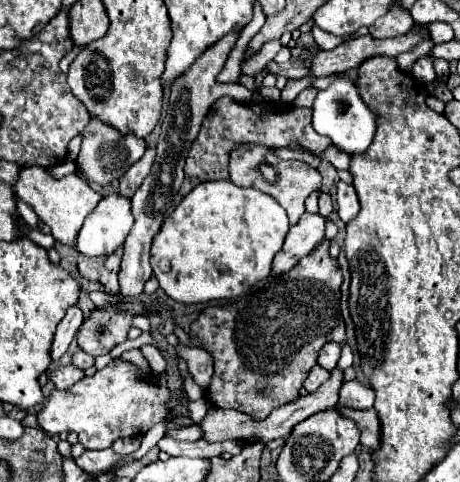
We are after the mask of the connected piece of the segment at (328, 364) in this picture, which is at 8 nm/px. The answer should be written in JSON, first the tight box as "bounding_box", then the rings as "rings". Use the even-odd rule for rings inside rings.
{"bounding_box":[317,342,341,370],"rings":[[[329,342],[329,344],[325,344],[325,346],[321,348],[317,364],[323,366],[325,370],[333,370],[333,366],[337,366],[339,354],[341,354],[341,344],[339,344],[339,342]]]}

